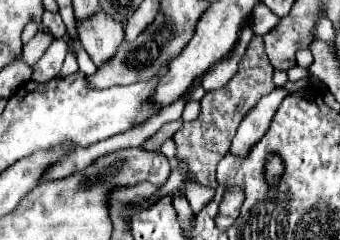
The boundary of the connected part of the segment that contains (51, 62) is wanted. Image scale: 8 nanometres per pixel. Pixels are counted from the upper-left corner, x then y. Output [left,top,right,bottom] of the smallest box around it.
[31,38,67,82]

